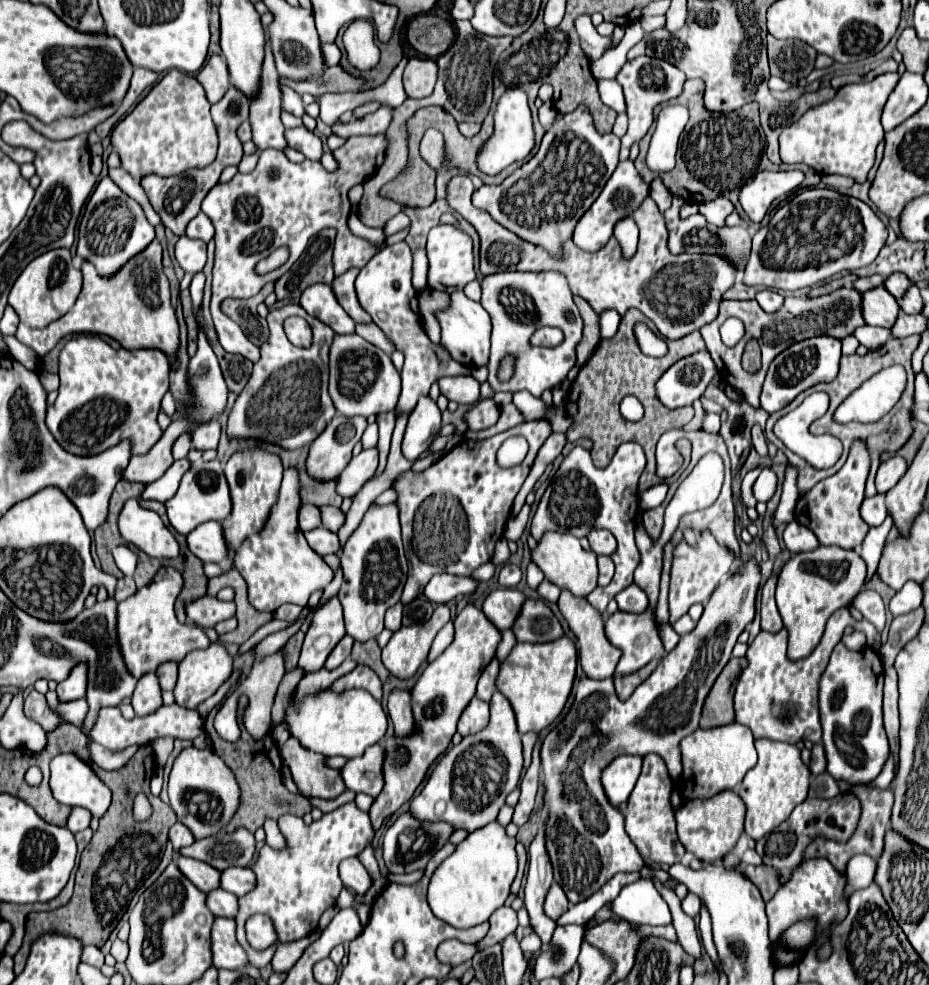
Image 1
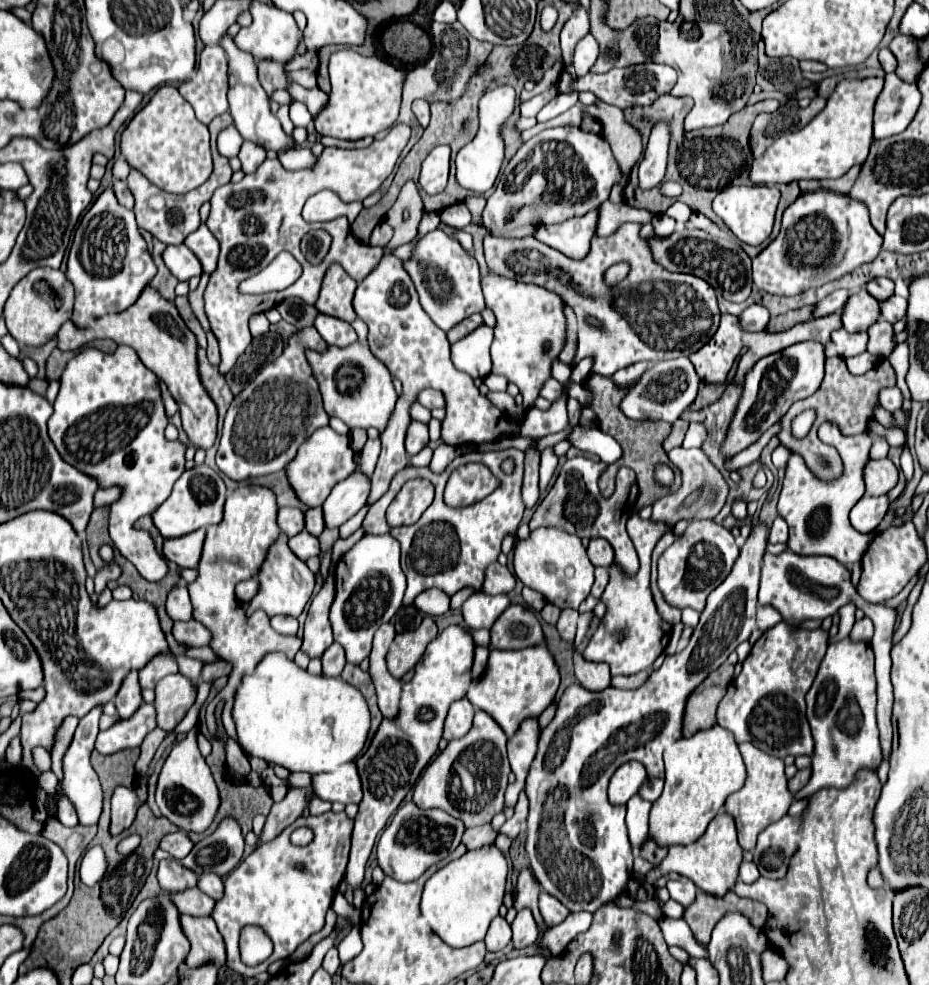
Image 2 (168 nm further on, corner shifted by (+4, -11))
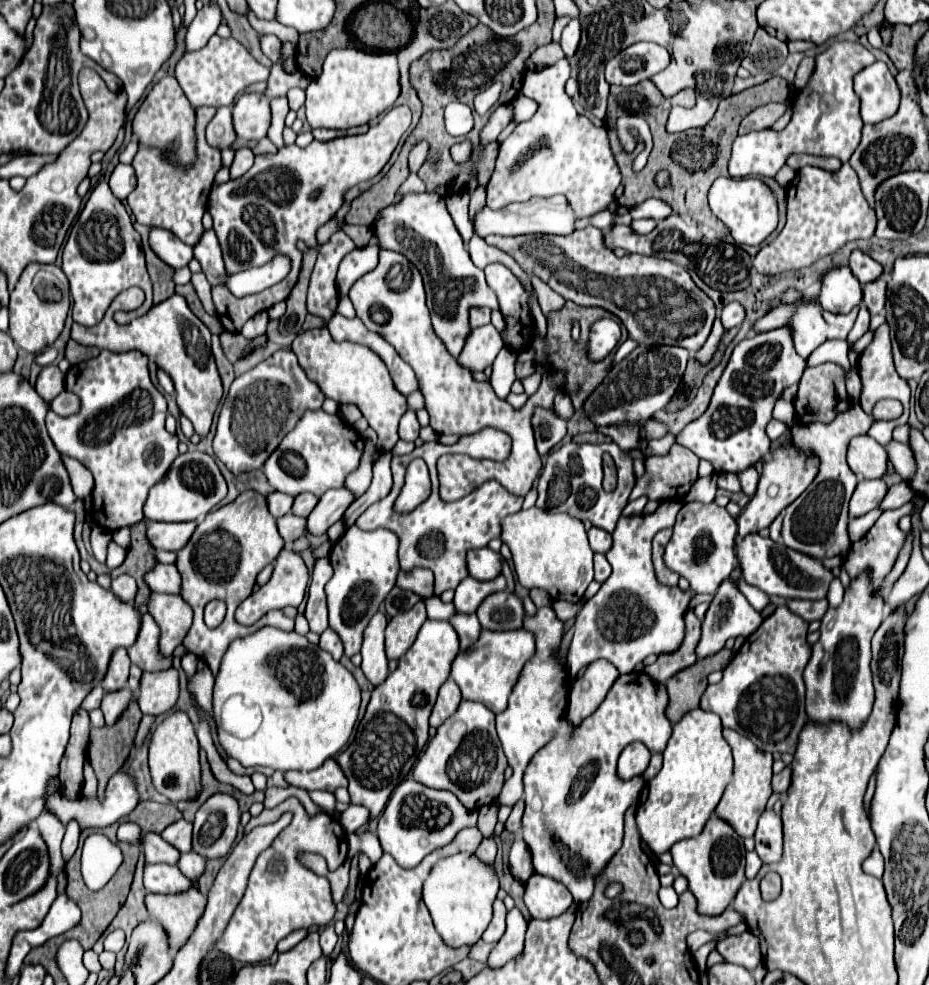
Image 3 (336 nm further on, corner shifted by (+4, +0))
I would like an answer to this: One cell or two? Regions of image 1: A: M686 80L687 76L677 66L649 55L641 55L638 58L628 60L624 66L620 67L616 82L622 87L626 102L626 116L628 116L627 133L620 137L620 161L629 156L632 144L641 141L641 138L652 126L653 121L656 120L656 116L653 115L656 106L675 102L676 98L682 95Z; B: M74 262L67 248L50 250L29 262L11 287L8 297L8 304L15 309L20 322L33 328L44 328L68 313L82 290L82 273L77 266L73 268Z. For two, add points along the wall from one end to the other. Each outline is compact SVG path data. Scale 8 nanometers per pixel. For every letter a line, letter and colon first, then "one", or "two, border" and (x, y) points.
A: one
B: one

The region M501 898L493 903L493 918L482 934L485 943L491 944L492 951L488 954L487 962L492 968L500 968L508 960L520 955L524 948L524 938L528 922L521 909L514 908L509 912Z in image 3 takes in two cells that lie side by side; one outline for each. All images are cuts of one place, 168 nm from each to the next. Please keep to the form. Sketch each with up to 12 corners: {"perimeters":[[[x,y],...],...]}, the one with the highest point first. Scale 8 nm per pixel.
{"perimeters":[[[493,903],[493,918],[482,934],[485,943],[496,945],[506,929],[505,904]],[[521,909],[507,911],[505,934],[485,965],[500,968],[520,955],[528,922]]]}

